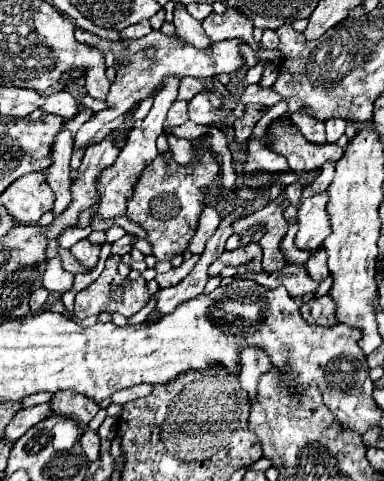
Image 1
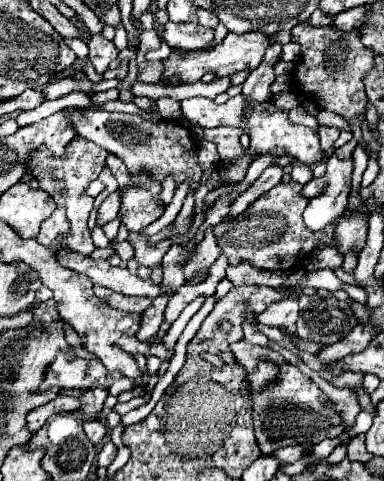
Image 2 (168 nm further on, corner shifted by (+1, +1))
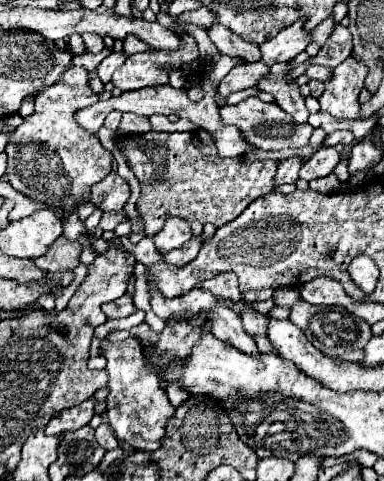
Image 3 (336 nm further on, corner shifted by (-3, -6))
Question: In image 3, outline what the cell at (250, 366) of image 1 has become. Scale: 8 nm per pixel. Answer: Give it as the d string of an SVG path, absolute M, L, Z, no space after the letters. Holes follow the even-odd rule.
M244 309L244 313L240 317L242 317L244 331L248 335L266 335L266 329L268 329L268 317L266 315L256 313L252 309Z

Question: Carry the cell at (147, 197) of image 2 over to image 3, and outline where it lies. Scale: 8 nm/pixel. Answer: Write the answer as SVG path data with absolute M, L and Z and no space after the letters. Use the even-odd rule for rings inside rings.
M168 217L162 231L158 231L152 241L160 253L168 253L172 249L180 249L192 237L190 225L180 217Z

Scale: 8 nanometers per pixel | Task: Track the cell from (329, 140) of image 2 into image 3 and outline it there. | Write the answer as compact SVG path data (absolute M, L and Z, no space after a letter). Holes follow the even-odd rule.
M322 147L318 153L314 153L300 169L300 179L310 181L318 177L326 177L332 173L332 169L338 165L340 153L334 147Z

